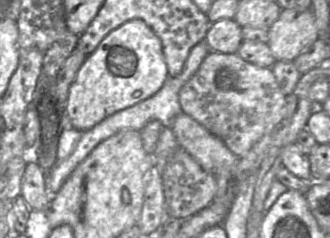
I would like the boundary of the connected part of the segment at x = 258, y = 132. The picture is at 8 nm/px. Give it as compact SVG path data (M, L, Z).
M216 51L206 56L195 75L181 88L179 102L183 113L221 139L237 157L244 156L263 136L271 134L286 112L286 96L280 90L271 68L253 65L237 53L222 54Z

